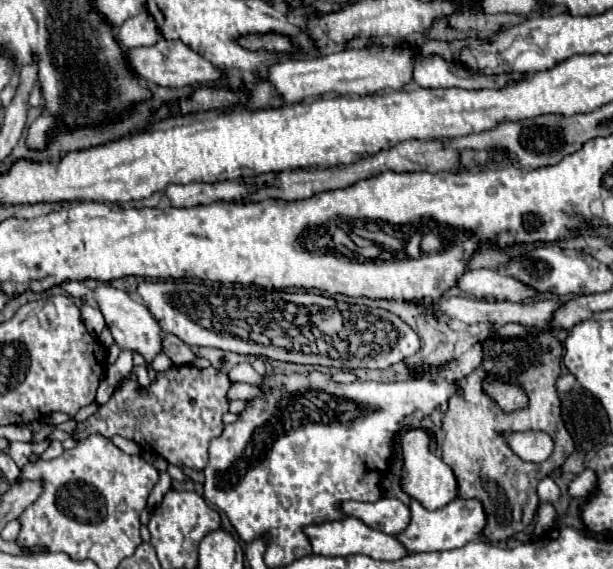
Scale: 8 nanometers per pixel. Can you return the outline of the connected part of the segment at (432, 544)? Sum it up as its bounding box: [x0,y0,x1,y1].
[396,498,484,552]

